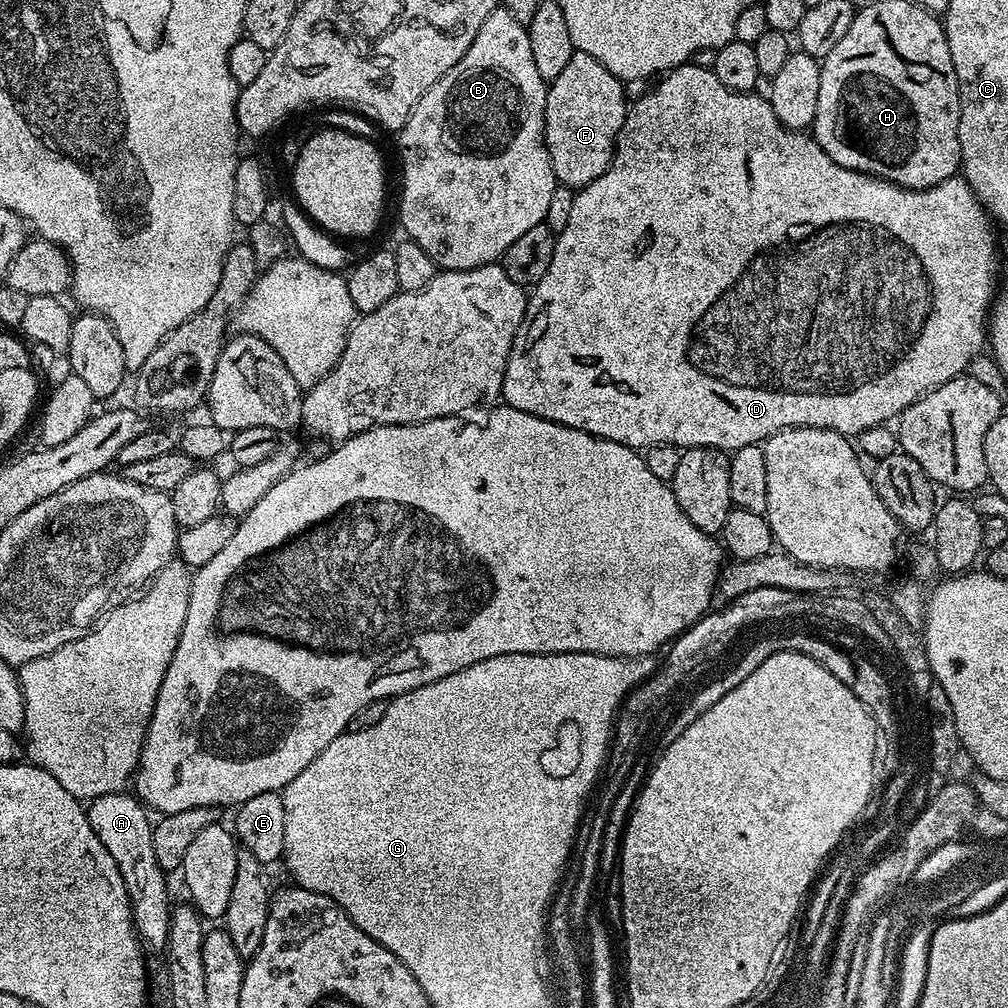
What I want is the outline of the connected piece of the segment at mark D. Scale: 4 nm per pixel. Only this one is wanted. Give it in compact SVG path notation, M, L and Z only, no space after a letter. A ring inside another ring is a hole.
M689 62L672 69L663 78L657 79L643 96L631 101L620 133L616 135L616 149L612 152L610 166L598 178L594 178L594 182L575 193L570 222L566 222L566 230L562 230L556 237L554 258L550 258L550 270L542 274L537 284L531 285L526 314L510 346L510 358L506 362L506 374L500 387L503 403L514 410L522 410L526 414L534 414L538 418L546 418L550 422L558 422L574 430L588 432L591 436L601 436L603 440L625 444L628 448L643 450L655 444L675 444L681 450L718 448L725 454L731 454L747 444L760 444L784 428L826 428L841 432L849 438L859 437L860 433L868 428L878 428L885 422L895 421L900 413L909 408L919 396L926 395L931 388L942 386L942 382L955 376L965 375L973 357L981 355L986 348L986 325L994 299L992 271L996 268L998 232L992 217L980 205L979 198L972 192L963 175L946 178L933 188L904 188L901 184L891 184L878 176L867 176L866 173L856 172L853 168L838 166L838 162L834 162L834 158L830 158L830 154L826 154L826 150L822 150L822 146L818 146L816 139L807 131L783 128L770 102L763 95L756 96L755 91L730 90L722 86L722 82L718 82L711 67L704 65L703 68L696 63Z

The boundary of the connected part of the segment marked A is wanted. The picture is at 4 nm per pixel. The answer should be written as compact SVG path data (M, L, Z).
M122 791L98 797L87 805L86 811L90 830L98 834L102 846L110 850L110 858L118 862L118 870L130 898L132 925L136 927L136 935L140 937L141 945L147 951L149 948L152 952L163 953L168 947L169 877L162 870L162 866L158 866L158 858L154 855L153 821L148 820L149 809L145 808L135 795Z

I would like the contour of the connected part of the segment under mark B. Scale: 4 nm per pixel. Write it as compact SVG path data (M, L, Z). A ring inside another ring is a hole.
M497 6L488 15L486 22L482 22L482 30L470 42L466 54L414 106L410 118L406 118L406 126L398 134L400 140L400 160L404 163L404 189L400 192L400 224L404 227L404 236L413 240L441 269L457 272L470 270L478 266L497 263L503 257L504 251L526 230L544 223L546 210L550 207L550 198L556 189L556 175L550 166L550 154L544 141L544 115L546 114L546 94L548 84L538 74L538 66L534 66L534 53L530 50L530 38L525 24L518 22L510 10Z

